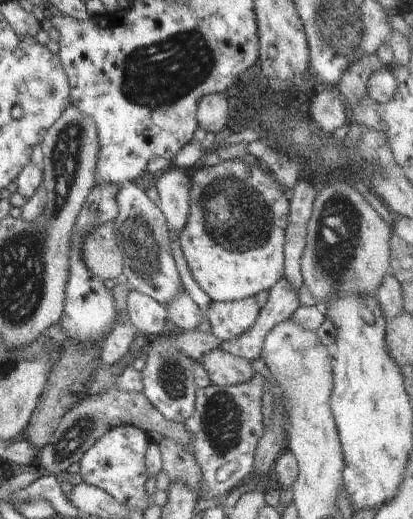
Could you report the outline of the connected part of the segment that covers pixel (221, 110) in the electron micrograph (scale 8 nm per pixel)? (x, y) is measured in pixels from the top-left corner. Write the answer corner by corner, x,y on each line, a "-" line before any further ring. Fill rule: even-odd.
205,94
197,104
196,118
198,127
205,131
221,136
227,132
227,121
229,121
229,107
227,97
220,94

